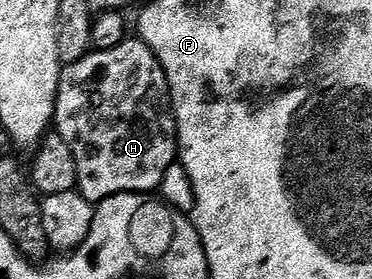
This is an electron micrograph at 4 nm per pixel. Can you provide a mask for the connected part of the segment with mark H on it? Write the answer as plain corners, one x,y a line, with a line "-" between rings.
127,38
120,46
112,46
112,50
92,50
80,58
80,62
63,67
53,127
56,135
68,142
72,158
76,158
77,192
95,206
101,200
125,192
157,193
164,174
176,163
178,124
174,121
174,106
170,103
168,78
154,51
140,38

